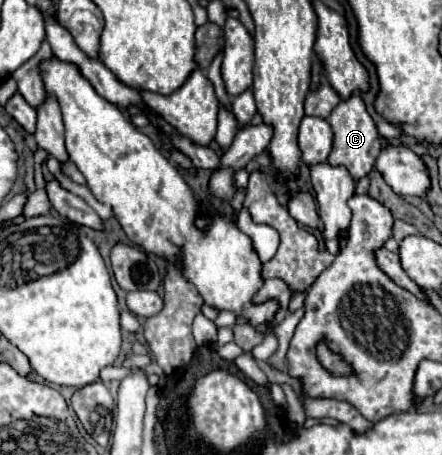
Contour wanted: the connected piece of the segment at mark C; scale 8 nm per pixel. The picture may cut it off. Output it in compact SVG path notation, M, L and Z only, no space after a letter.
M353 92L347 100L341 100L333 112L329 114L329 124L333 128L333 150L329 154L329 164L341 164L347 166L347 170L351 172L351 176L355 176L355 180L363 178L365 174L371 172L375 158L381 152L381 142L379 142L379 134L375 128L373 118L369 116L359 92Z

